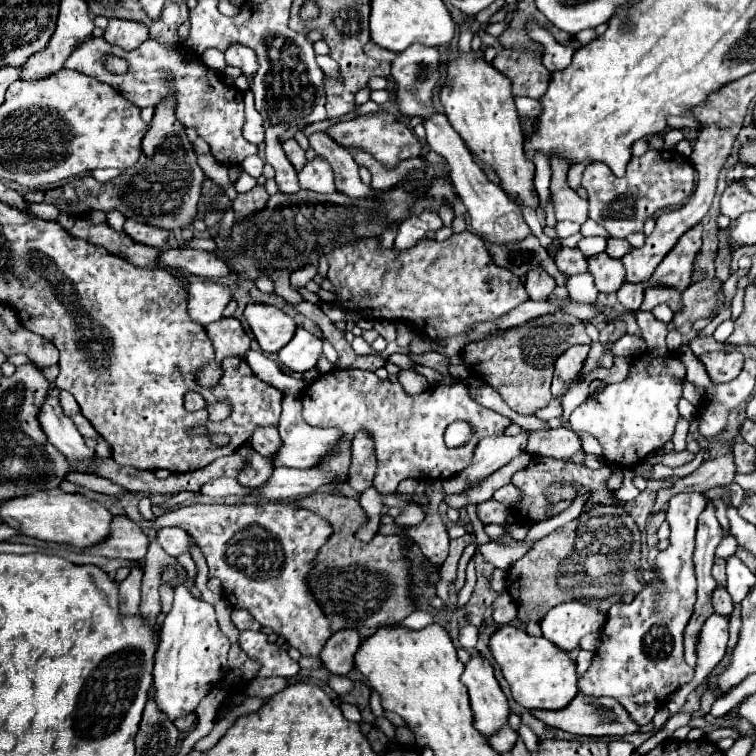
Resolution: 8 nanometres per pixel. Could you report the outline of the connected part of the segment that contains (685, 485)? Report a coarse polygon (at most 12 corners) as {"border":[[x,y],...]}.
{"border":[[732,453],[704,461],[656,493],[656,511],[682,491],[708,491],[734,479]]}

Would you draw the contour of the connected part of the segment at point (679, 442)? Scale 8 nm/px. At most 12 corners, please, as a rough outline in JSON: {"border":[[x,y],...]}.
{"border":[[680,416],[671,439],[674,451],[686,449],[688,421]]}

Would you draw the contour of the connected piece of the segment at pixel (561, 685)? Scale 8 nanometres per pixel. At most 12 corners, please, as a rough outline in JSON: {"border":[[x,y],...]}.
{"border":[[516,625],[490,653],[526,709],[562,709],[578,693],[576,665]]}

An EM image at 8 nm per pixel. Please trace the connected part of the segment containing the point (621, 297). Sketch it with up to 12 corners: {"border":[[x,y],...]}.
{"border":[[622,285],[618,303],[638,311],[646,285]]}

